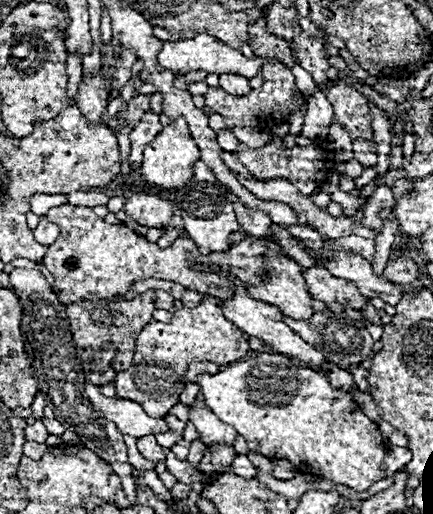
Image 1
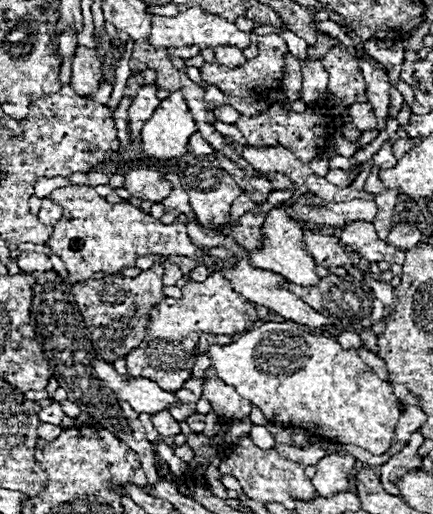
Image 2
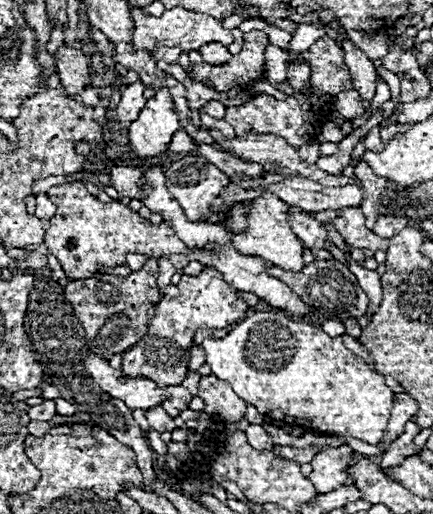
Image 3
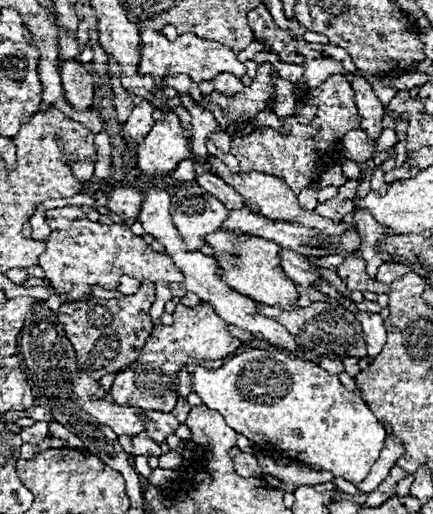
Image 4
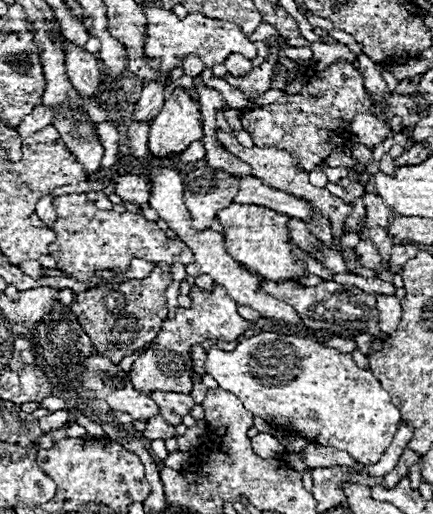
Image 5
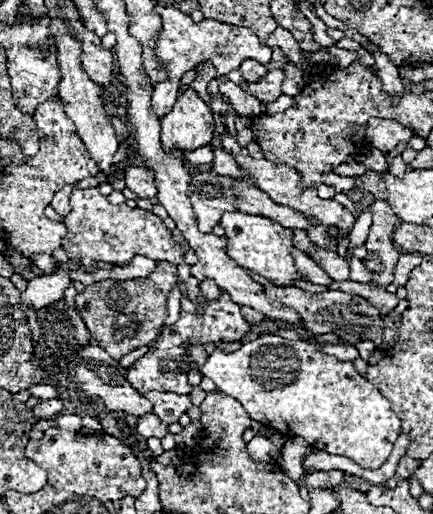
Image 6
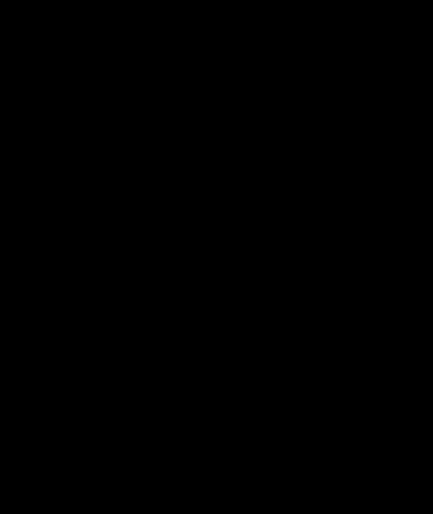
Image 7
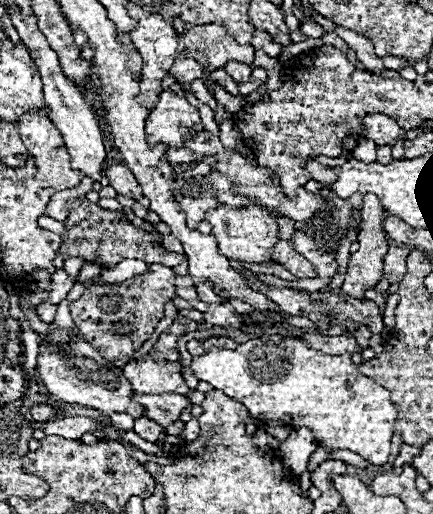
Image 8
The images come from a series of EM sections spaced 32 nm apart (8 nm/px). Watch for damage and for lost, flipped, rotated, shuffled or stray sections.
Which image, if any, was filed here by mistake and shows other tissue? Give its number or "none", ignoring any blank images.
none

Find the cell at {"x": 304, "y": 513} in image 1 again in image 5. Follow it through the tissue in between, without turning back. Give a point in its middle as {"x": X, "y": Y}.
{"x": 327, "y": 482}

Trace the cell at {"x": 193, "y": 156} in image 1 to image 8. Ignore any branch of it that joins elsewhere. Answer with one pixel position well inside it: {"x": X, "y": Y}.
{"x": 173, "y": 119}

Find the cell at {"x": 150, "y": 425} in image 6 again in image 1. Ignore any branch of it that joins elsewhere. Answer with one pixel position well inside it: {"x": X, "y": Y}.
{"x": 148, "y": 446}

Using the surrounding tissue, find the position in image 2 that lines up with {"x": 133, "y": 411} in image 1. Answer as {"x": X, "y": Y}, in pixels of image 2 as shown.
{"x": 148, "y": 388}

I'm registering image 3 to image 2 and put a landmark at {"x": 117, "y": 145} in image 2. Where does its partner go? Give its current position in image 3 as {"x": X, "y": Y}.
{"x": 105, "y": 145}

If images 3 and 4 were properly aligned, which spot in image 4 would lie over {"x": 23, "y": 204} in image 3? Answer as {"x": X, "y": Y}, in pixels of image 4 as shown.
{"x": 18, "y": 226}

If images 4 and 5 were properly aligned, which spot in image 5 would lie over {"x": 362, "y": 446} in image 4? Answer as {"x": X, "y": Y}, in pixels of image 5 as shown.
{"x": 377, "y": 427}

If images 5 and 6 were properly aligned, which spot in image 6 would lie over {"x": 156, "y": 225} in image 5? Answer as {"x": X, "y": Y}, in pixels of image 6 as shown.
{"x": 163, "y": 222}

